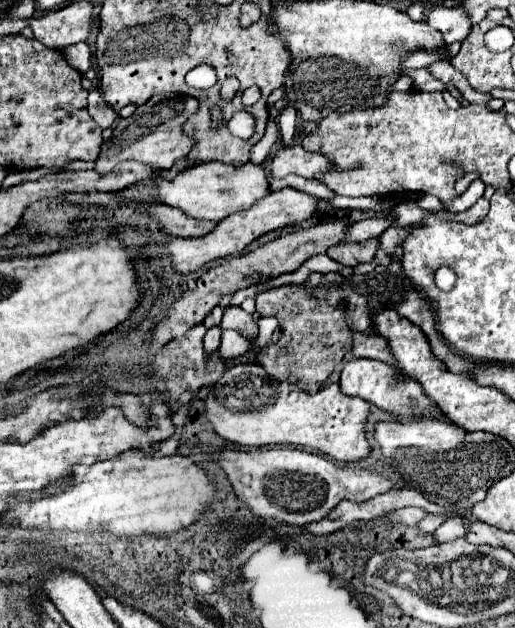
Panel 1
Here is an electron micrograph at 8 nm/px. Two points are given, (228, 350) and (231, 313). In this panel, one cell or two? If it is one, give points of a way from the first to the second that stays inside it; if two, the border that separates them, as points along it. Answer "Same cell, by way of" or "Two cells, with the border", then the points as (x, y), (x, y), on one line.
Two cells, with the border (223, 329), (237, 330), (238, 332), (240, 332), (240, 334), (242, 334), (242, 336), (246, 340), (248, 340), (251, 347)

